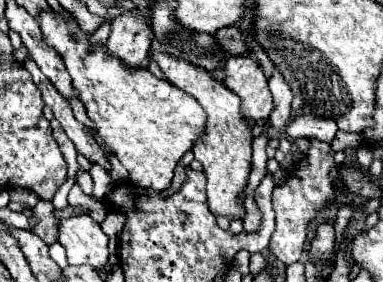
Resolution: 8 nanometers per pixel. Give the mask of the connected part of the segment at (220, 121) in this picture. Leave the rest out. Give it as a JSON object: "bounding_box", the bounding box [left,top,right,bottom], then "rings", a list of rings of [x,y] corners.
{"bounding_box":[151,53,253,221],"rings":[[[151,53],[151,59],[155,59],[161,67],[161,71],[167,75],[167,79],[189,93],[191,97],[197,99],[197,103],[205,109],[209,115],[205,133],[199,137],[199,141],[193,147],[195,159],[203,165],[203,173],[207,175],[207,203],[211,207],[211,213],[215,217],[227,217],[229,221],[233,219],[243,219],[245,217],[245,207],[239,205],[239,195],[243,193],[251,169],[251,143],[253,143],[253,133],[245,119],[239,113],[239,97],[215,81],[207,71],[193,67],[187,61],[175,59],[167,53]]]}

